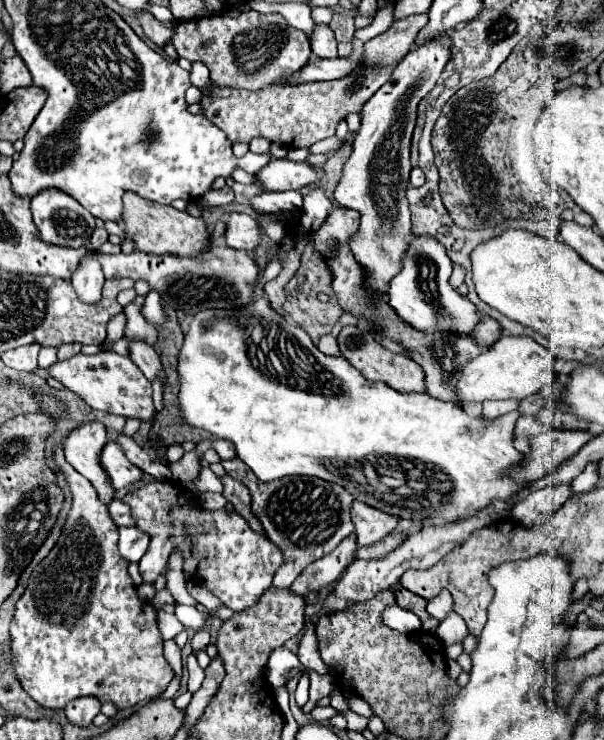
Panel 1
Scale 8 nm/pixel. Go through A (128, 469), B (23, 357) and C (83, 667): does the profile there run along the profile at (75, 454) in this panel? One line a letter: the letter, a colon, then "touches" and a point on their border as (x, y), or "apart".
A: touches (104, 467)
B: apart
C: touches (84, 477)

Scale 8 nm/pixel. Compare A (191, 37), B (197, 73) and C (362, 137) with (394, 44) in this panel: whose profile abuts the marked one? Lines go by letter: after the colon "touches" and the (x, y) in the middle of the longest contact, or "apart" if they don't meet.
A: touches (244, 89)
B: touches (209, 87)
C: touches (387, 81)

